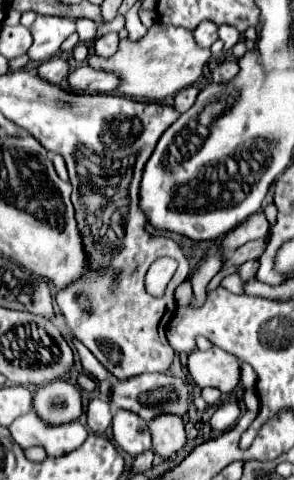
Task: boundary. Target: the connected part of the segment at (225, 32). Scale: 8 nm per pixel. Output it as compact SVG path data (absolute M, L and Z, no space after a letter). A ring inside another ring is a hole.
M221 25L219 27L219 39L223 41L225 52L231 50L231 47L239 41L239 37L241 37L241 33L235 29L235 27L231 27L231 25Z

